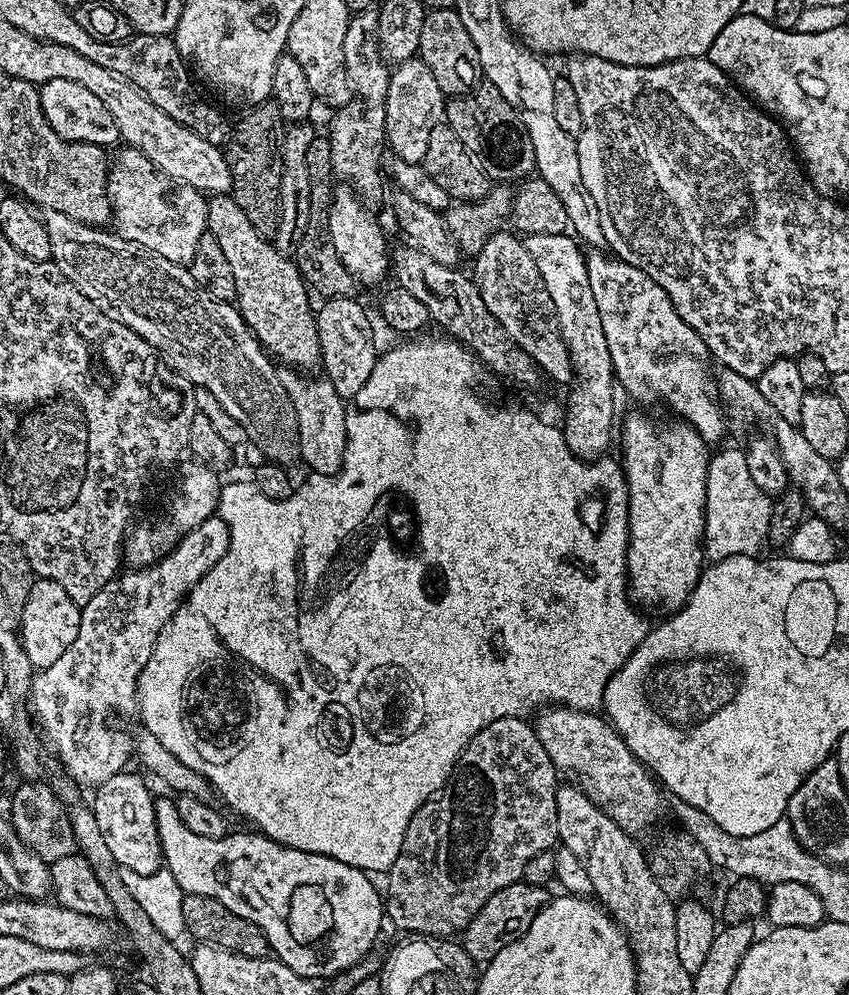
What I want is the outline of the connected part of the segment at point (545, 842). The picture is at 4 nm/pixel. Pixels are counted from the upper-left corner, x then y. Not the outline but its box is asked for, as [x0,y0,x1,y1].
[386,716,558,938]

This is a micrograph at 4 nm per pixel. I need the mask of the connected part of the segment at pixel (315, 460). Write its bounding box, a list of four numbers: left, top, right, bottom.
[280,370,346,476]

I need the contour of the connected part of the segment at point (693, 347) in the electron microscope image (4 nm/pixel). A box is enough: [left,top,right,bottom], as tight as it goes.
[584,251,726,442]

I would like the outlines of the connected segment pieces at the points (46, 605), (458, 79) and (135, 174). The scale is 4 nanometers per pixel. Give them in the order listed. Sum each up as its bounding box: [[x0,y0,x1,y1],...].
[[18,578,81,670],[418,8,483,97],[108,147,208,266]]

